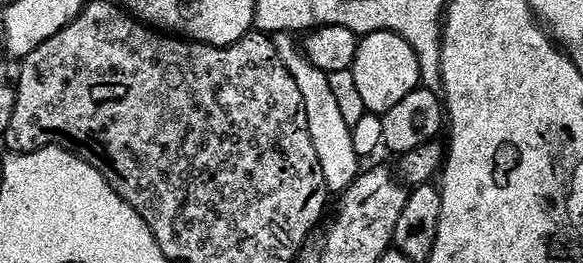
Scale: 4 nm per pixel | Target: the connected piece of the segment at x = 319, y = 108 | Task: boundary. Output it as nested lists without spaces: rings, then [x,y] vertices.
[[[275,33],[272,34],[272,39],[279,51],[279,59],[283,59],[287,71],[291,71],[291,79],[299,83],[299,91],[303,94],[303,103],[307,107],[307,127],[311,131],[311,143],[315,143],[315,155],[319,155],[319,167],[323,167],[323,179],[330,194],[344,195],[361,176],[363,158],[355,155],[355,143],[351,143],[353,125],[341,110],[341,101],[329,82],[332,81],[330,74],[319,71],[319,67],[306,59],[294,34]]]

